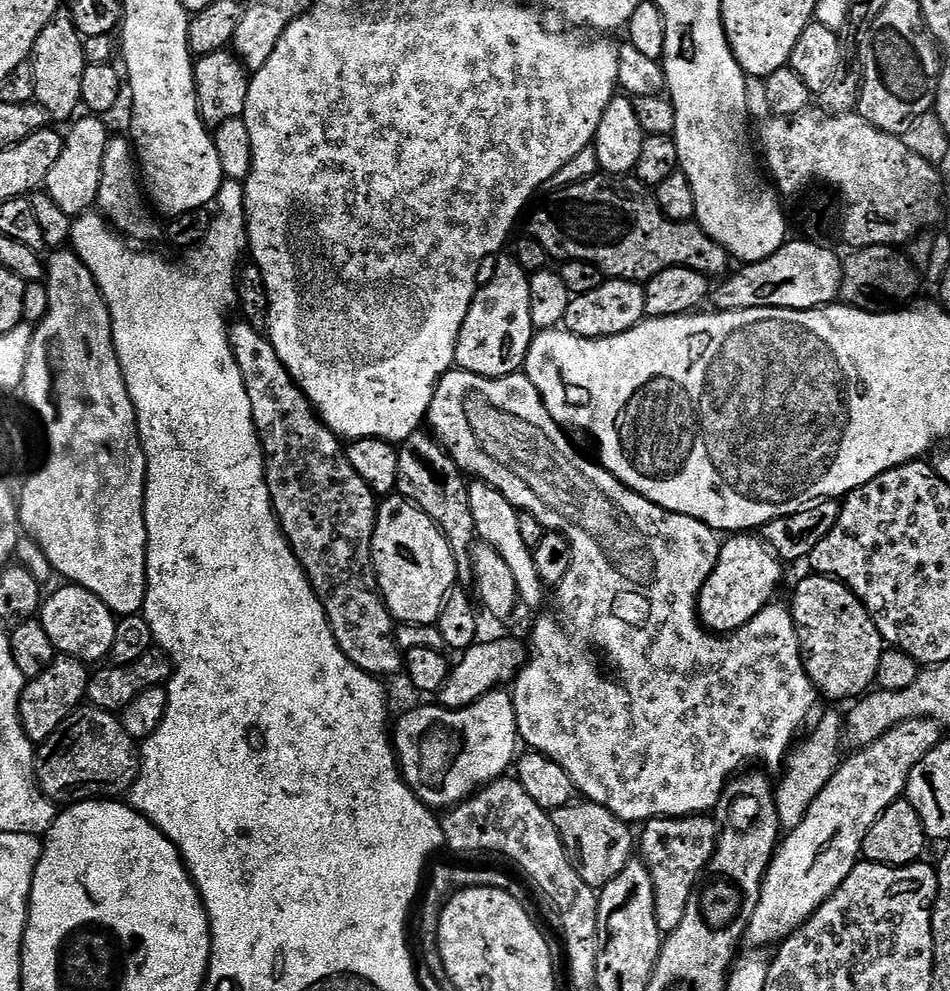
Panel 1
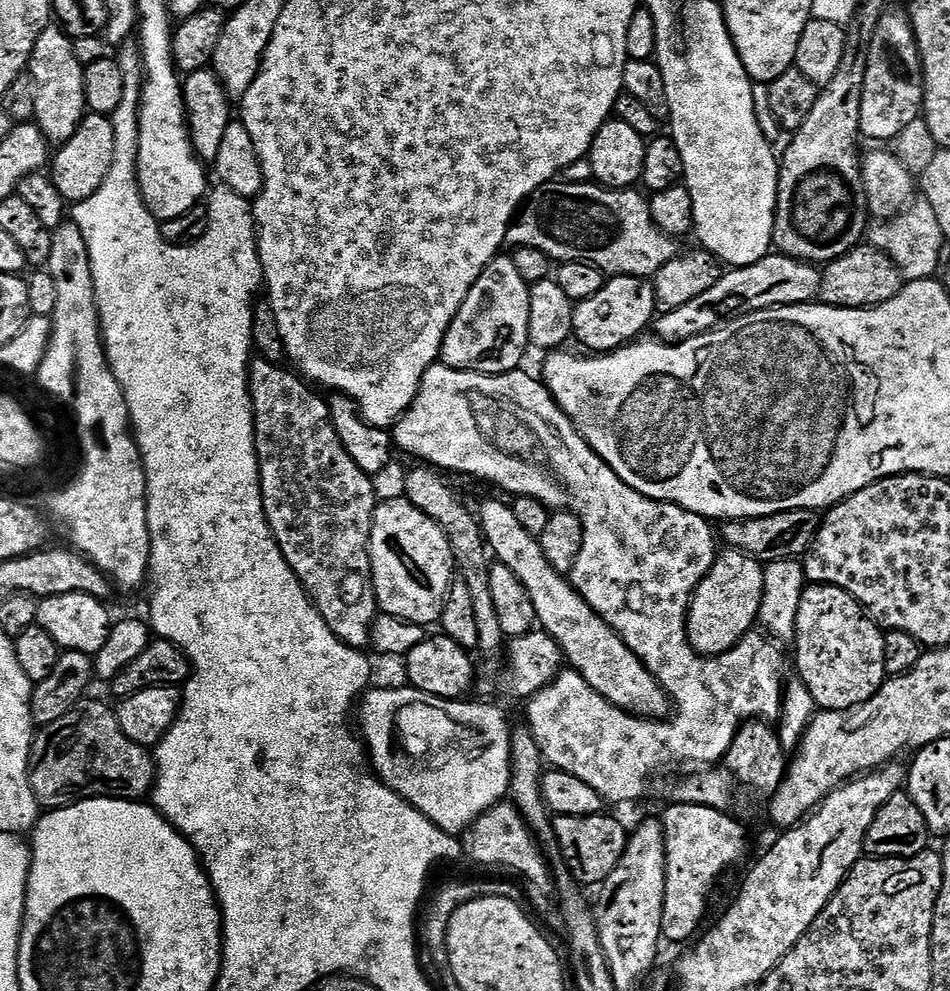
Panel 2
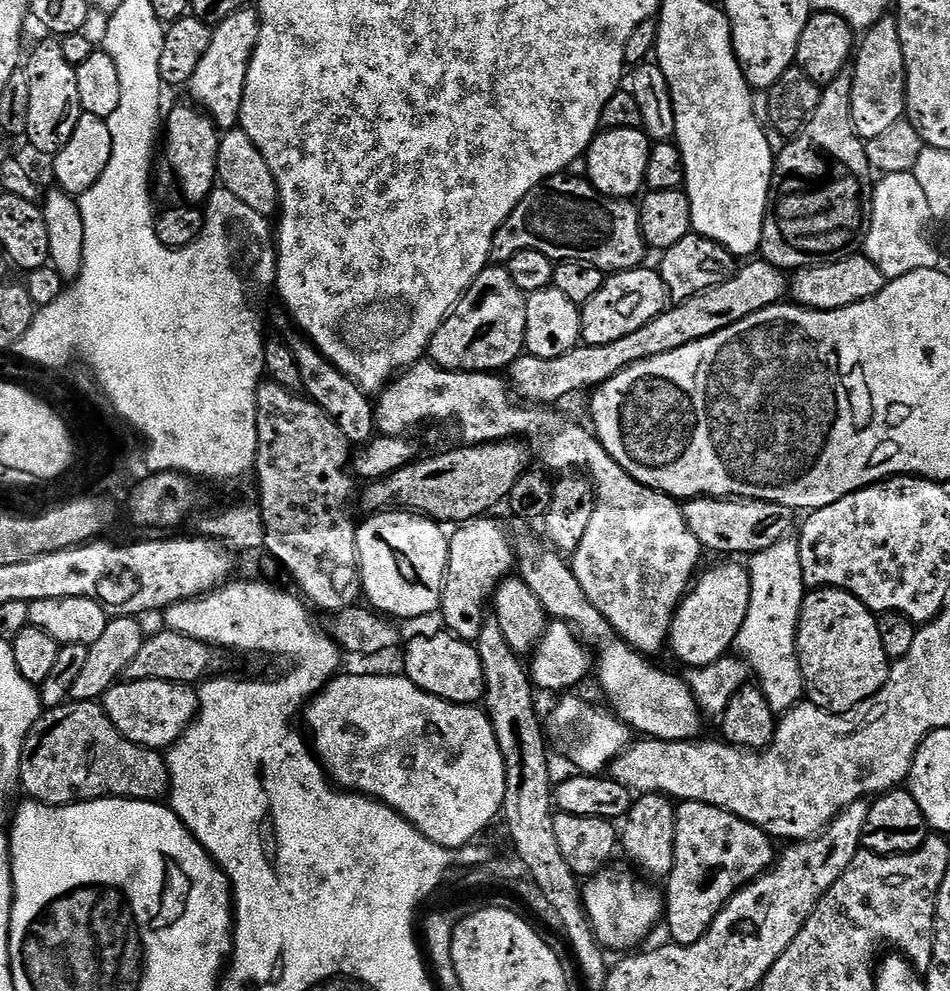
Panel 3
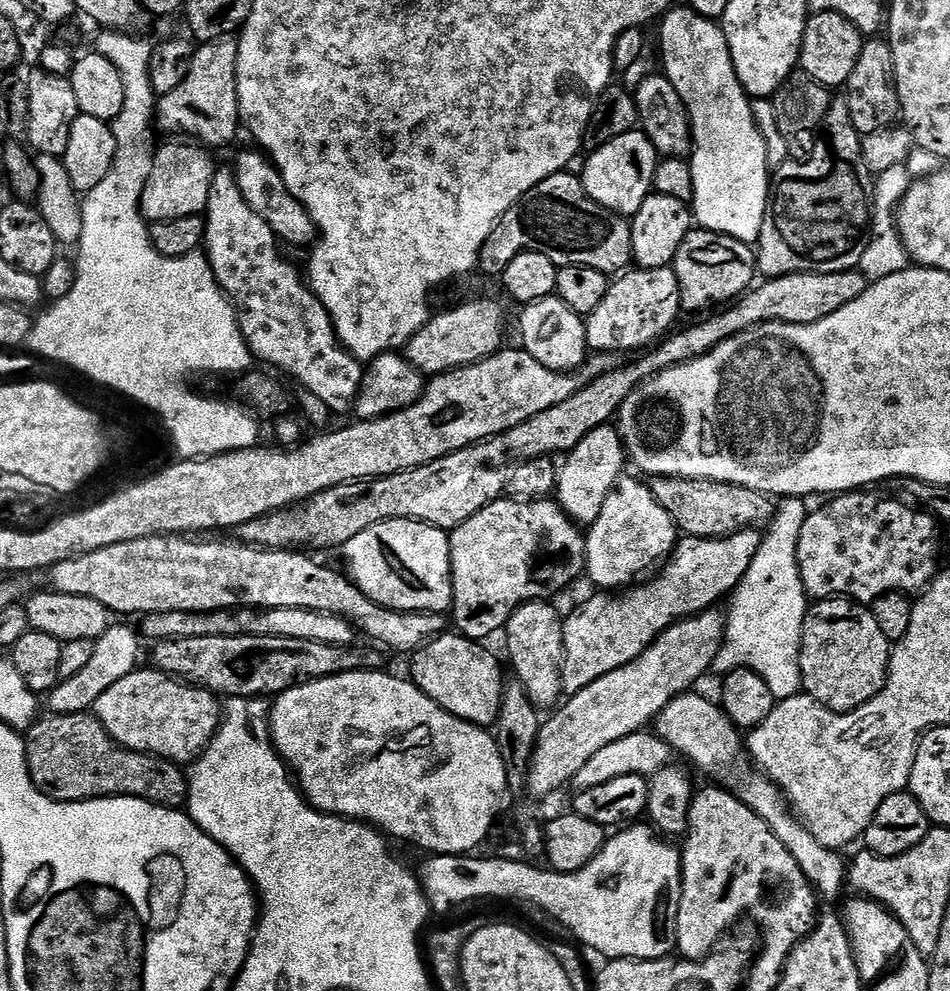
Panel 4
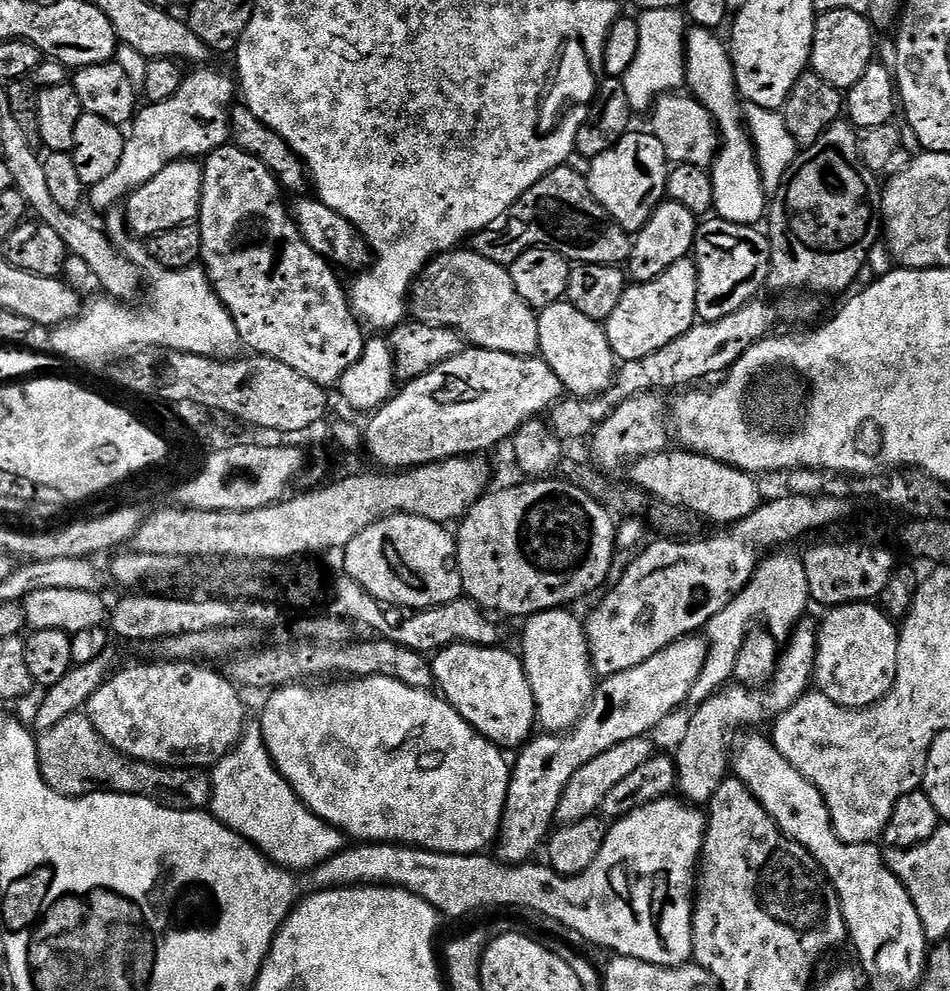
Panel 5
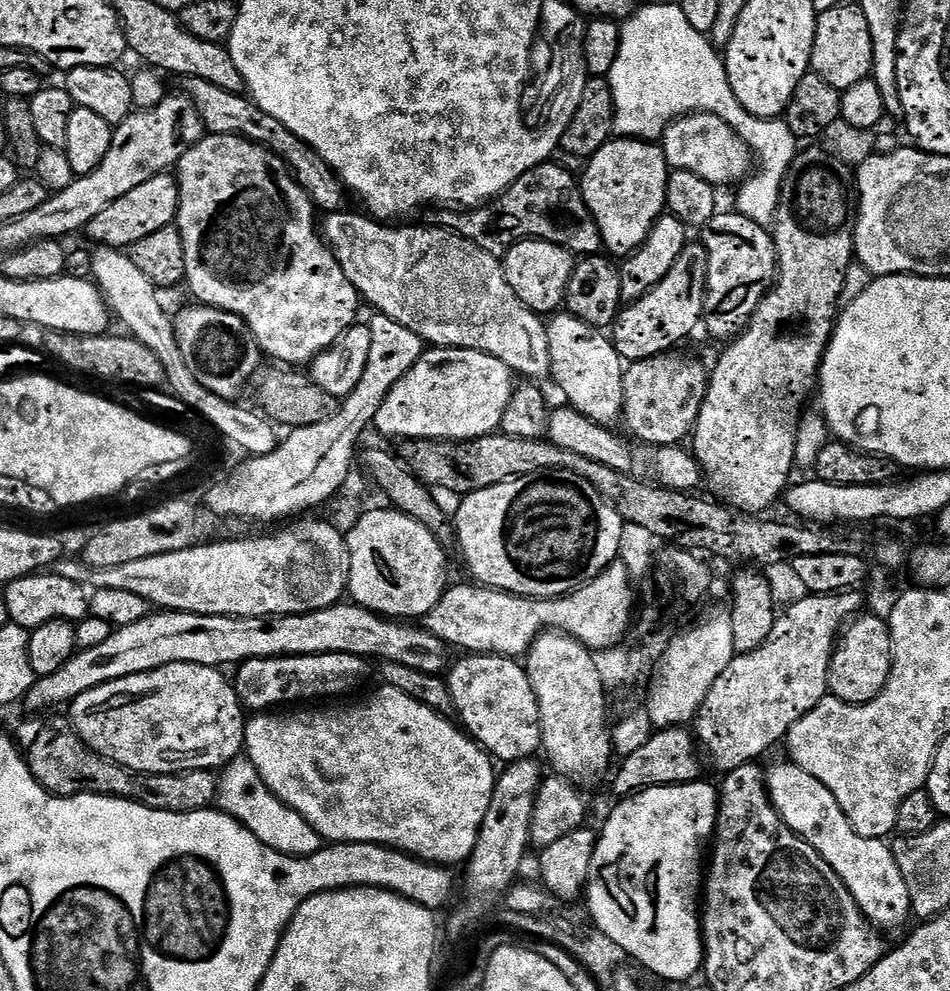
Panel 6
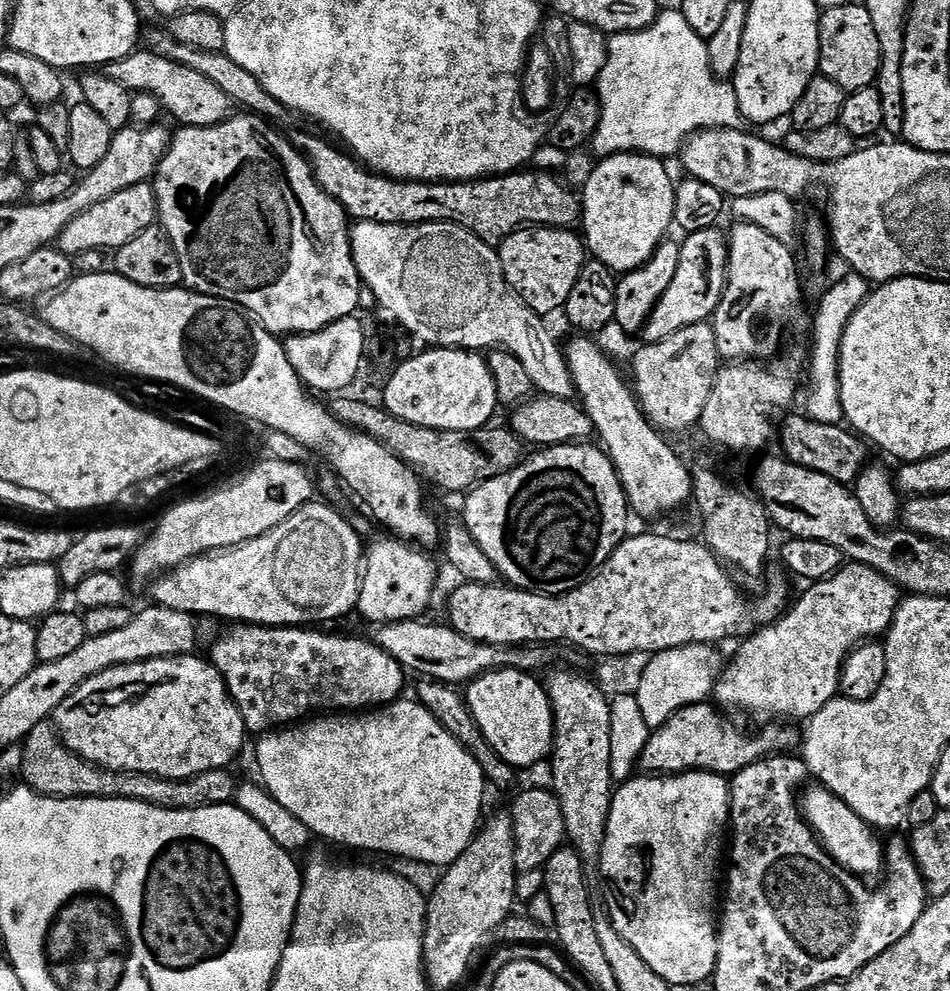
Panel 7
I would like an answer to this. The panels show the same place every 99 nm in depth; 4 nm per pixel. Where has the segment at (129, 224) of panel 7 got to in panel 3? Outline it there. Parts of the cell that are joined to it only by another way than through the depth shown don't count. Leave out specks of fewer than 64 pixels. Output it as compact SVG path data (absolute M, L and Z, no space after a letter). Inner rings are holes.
M191 102L180 104L177 108L167 109L166 119L162 124L162 152L168 155L168 164L180 183L180 192L185 196L187 203L192 206L200 206L212 195L212 189L217 187L218 177L218 154L221 140L221 129L216 127L214 121L209 118L207 112L201 110Z

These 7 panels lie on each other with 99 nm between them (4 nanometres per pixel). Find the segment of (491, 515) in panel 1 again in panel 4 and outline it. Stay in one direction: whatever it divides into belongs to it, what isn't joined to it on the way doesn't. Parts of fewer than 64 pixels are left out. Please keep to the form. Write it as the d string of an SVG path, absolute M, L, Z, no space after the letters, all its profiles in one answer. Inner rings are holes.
M696 690L674 697L656 717L654 731L672 747L673 753L680 755L681 752L702 771L713 772L723 787L750 806L750 810L757 812L772 827L772 833L780 839L782 846L794 854L794 862L802 866L806 878L821 897L836 896L846 888L846 860L840 857L843 855L822 846L822 842L818 842L818 838L814 838L814 834L810 834L810 830L790 811L790 805L775 781L753 767L746 755L745 741L740 741L741 729L736 727L715 699L707 700L699 696Z

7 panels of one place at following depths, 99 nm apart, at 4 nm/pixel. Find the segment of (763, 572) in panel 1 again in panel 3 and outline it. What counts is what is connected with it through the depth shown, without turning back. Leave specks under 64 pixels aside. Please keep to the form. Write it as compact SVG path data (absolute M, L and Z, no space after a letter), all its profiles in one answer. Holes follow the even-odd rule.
M740 562L724 563L728 564L720 564L704 577L701 575L672 614L667 647L670 652L672 648L673 654L685 664L685 669L705 668L724 659L733 651L738 632L746 621L751 590L749 569Z

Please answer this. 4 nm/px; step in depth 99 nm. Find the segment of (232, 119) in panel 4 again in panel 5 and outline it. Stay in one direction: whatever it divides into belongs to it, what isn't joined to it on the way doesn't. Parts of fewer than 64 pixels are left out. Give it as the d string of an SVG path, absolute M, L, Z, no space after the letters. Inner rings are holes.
M200 66L185 75L178 90L174 90L174 94L170 94L170 98L166 98L166 102L145 103L130 121L130 127L127 129L129 132L126 132L120 160L113 165L111 172L106 174L100 182L91 185L86 200L89 200L96 208L108 208L118 200L123 201L128 193L148 182L154 174L158 174L158 170L162 170L170 162L203 158L214 150L225 147L230 140L232 88L234 92L233 77L229 73L228 76L224 72L215 72L212 66Z

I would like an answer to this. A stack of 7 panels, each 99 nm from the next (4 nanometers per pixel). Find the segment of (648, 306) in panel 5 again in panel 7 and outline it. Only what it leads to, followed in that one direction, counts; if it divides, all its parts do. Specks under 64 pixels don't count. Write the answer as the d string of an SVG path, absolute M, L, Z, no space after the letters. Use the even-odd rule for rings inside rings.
M719 227L707 228L683 237L678 274L674 274L674 282L670 282L644 327L642 336L647 343L656 344L670 338L670 334L678 334L678 330L686 330L686 326L705 323L716 315L724 285L728 283L728 242L725 233L720 231Z

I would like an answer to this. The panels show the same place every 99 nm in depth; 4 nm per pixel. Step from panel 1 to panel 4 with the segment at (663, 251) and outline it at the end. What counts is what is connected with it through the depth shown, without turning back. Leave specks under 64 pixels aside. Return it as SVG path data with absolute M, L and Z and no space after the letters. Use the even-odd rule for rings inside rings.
M565 170L538 182L534 190L525 194L513 208L506 210L480 251L478 268L481 273L484 271L488 276L503 277L508 263L523 252L546 252L550 262L558 266L590 266L609 274L623 273L633 263L631 223L617 212L606 210L598 202L594 202L594 198L586 194L583 179L579 175L571 176L570 173L571 171Z

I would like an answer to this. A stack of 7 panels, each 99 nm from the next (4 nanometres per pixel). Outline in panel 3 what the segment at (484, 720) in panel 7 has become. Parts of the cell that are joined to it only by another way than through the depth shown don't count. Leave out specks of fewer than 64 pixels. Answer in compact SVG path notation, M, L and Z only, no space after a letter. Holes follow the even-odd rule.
M440 630L437 636L416 636L403 649L403 675L419 686L423 692L449 700L452 704L476 706L484 698L484 675L482 662L475 647L467 640L458 640L447 631Z

